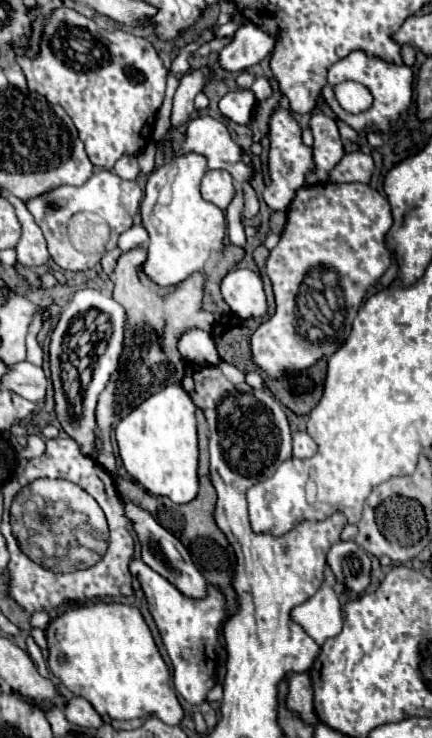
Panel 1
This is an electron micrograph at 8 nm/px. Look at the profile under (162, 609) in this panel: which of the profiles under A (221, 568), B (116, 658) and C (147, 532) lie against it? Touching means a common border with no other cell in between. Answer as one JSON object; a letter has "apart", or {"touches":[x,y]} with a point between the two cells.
{"A":{"touches":[222,596]},"B":{"touches":[174,689]},"C":{"touches":[173,584]}}

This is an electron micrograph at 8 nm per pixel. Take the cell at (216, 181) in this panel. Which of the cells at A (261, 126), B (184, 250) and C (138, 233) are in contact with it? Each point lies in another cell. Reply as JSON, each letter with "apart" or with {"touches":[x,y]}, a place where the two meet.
{"A":"apart","B":{"touches":[207,200]},"C":"apart"}

